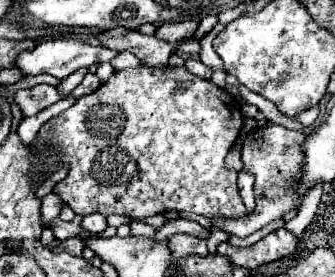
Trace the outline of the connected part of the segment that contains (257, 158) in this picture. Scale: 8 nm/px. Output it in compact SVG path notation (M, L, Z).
M268 124L266 128L252 130L244 144L242 144L242 162L244 170L254 176L254 196L256 196L256 208L250 216L244 216L240 220L212 220L216 228L222 228L234 236L248 236L262 226L270 224L272 220L284 216L290 208L302 202L302 194L296 192L298 180L302 176L304 166L304 152L300 150L304 144L304 132L292 132L278 124Z

